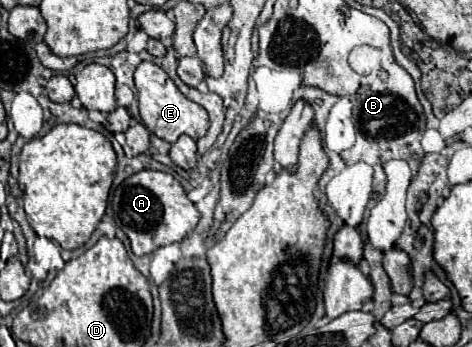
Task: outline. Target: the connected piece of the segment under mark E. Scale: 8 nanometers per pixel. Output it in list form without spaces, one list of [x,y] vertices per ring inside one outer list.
[[[141,61],[139,67],[135,69],[135,89],[137,89],[137,99],[139,99],[139,111],[141,111],[141,121],[143,125],[155,133],[157,137],[175,143],[179,135],[189,135],[191,139],[199,139],[207,133],[209,129],[209,115],[207,111],[199,105],[189,101],[173,83],[173,79],[155,63],[151,61]]]

